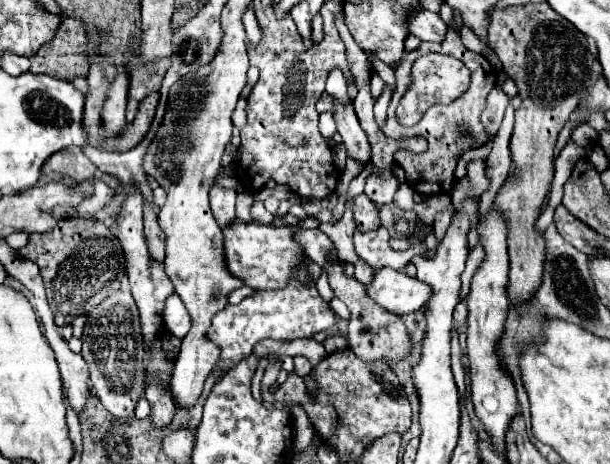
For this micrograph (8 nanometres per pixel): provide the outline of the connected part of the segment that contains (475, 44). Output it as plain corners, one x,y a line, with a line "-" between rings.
461,28
461,38
463,38
463,44
465,44
469,50
473,50
473,52
477,52
477,54
485,54
483,42
481,42
477,36
471,36
467,28

